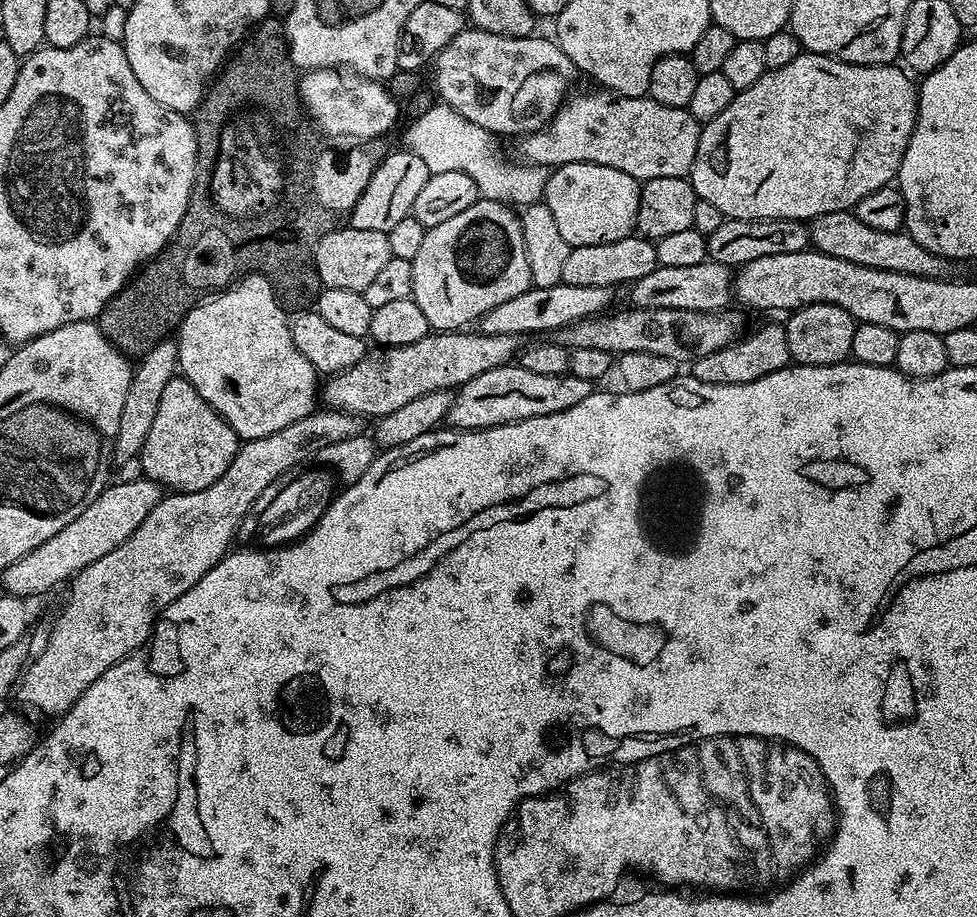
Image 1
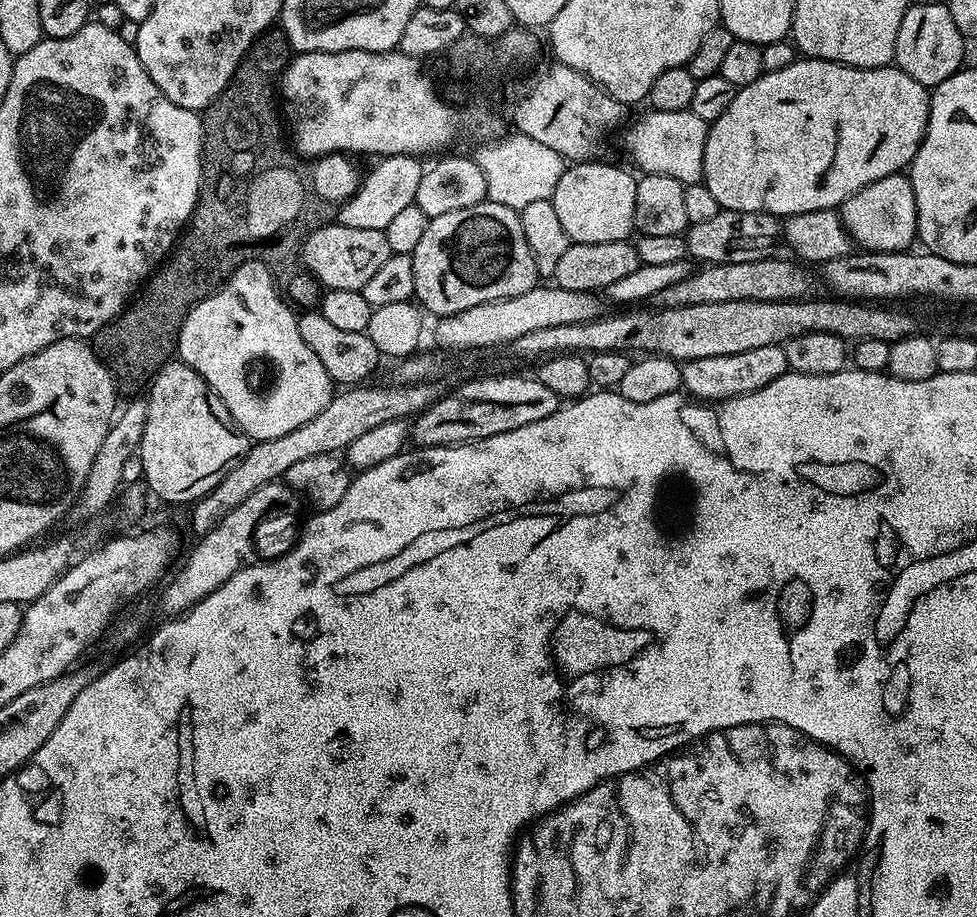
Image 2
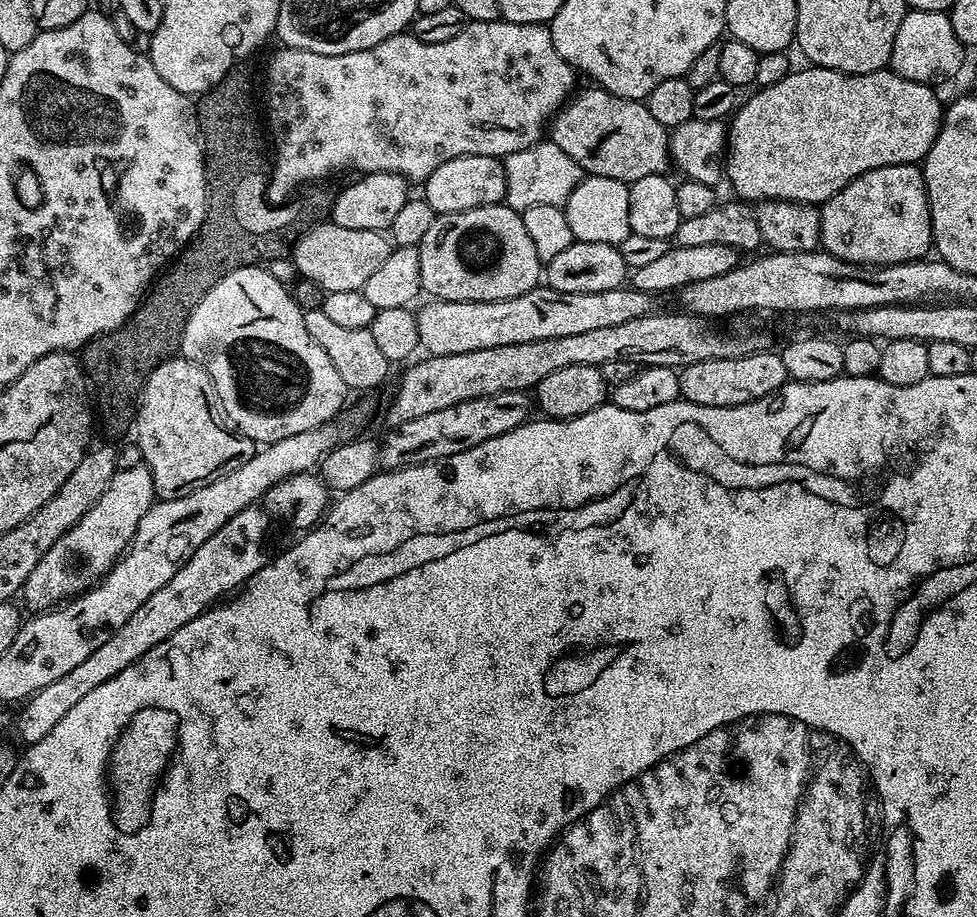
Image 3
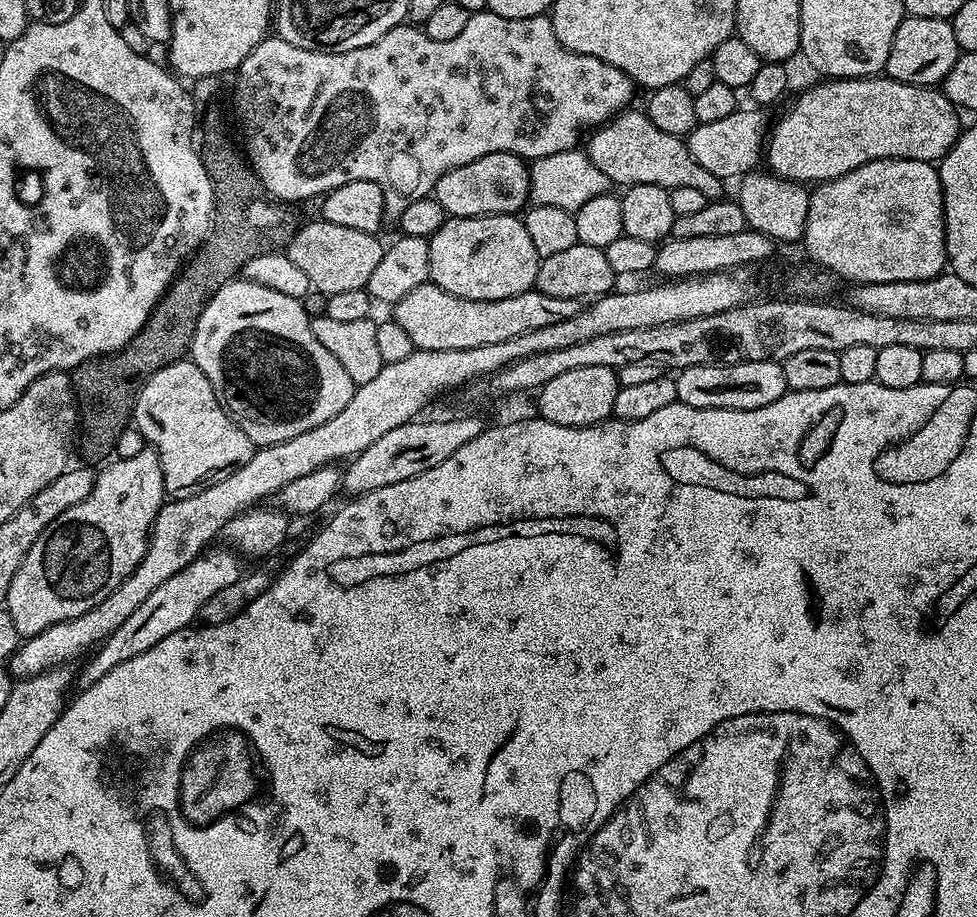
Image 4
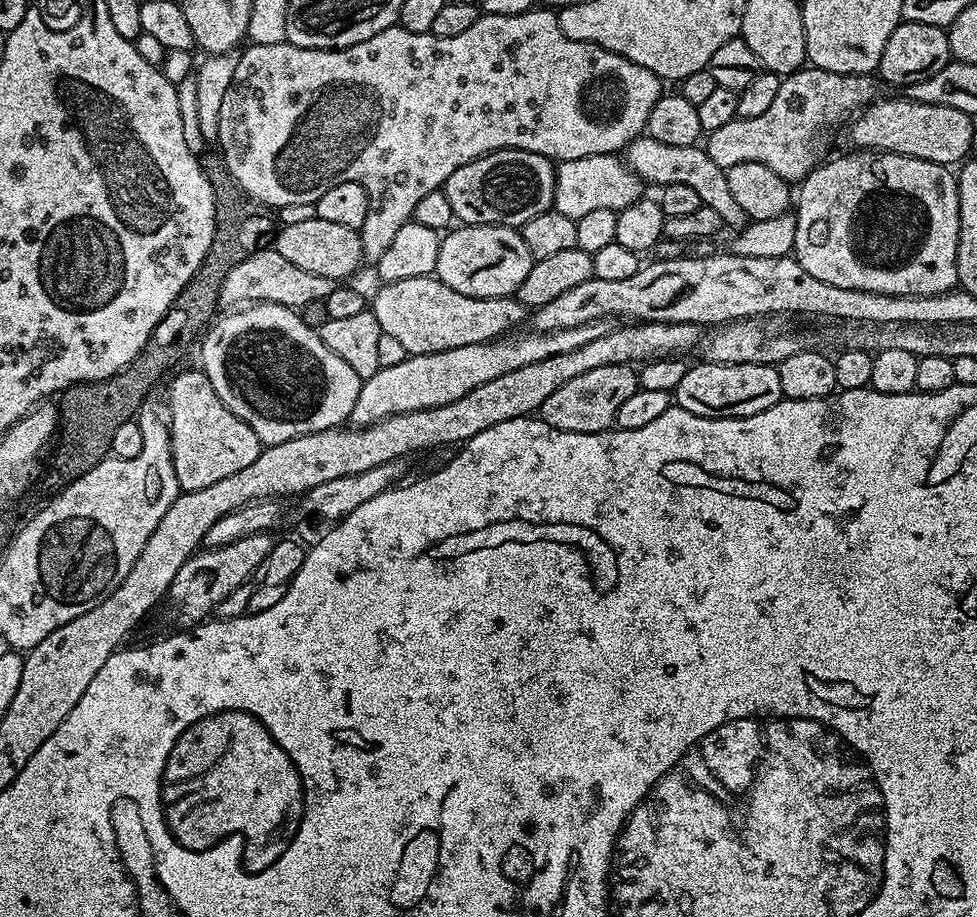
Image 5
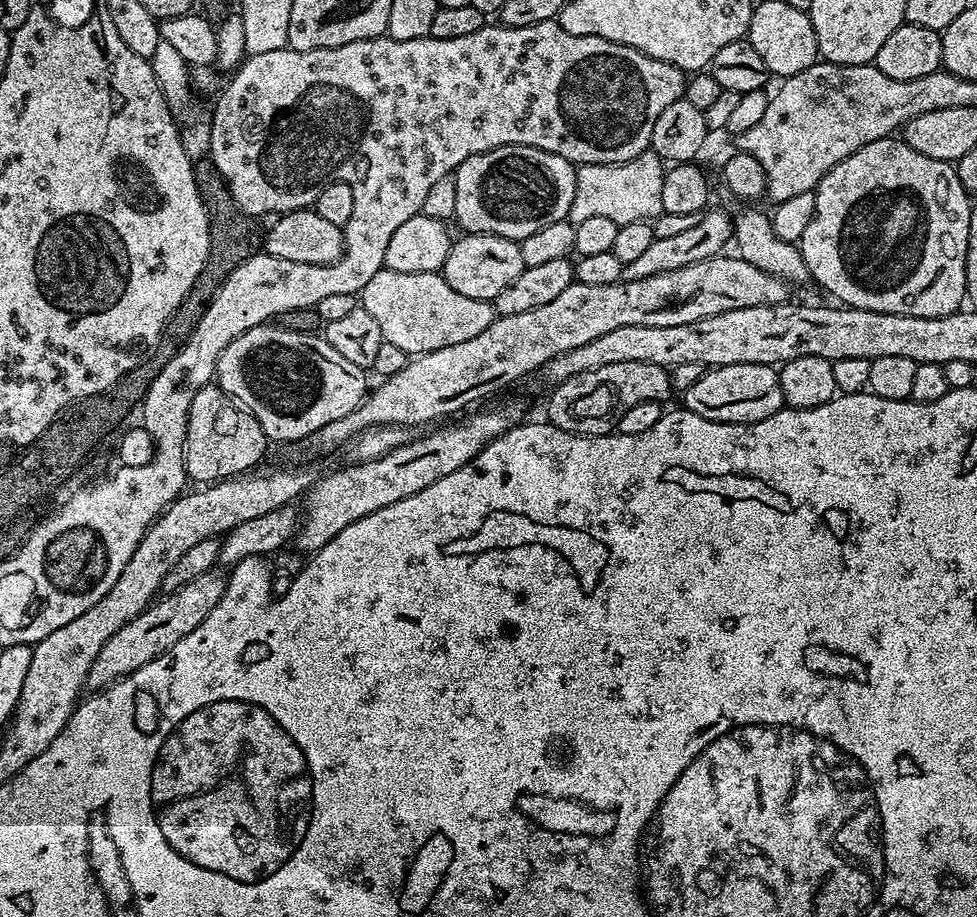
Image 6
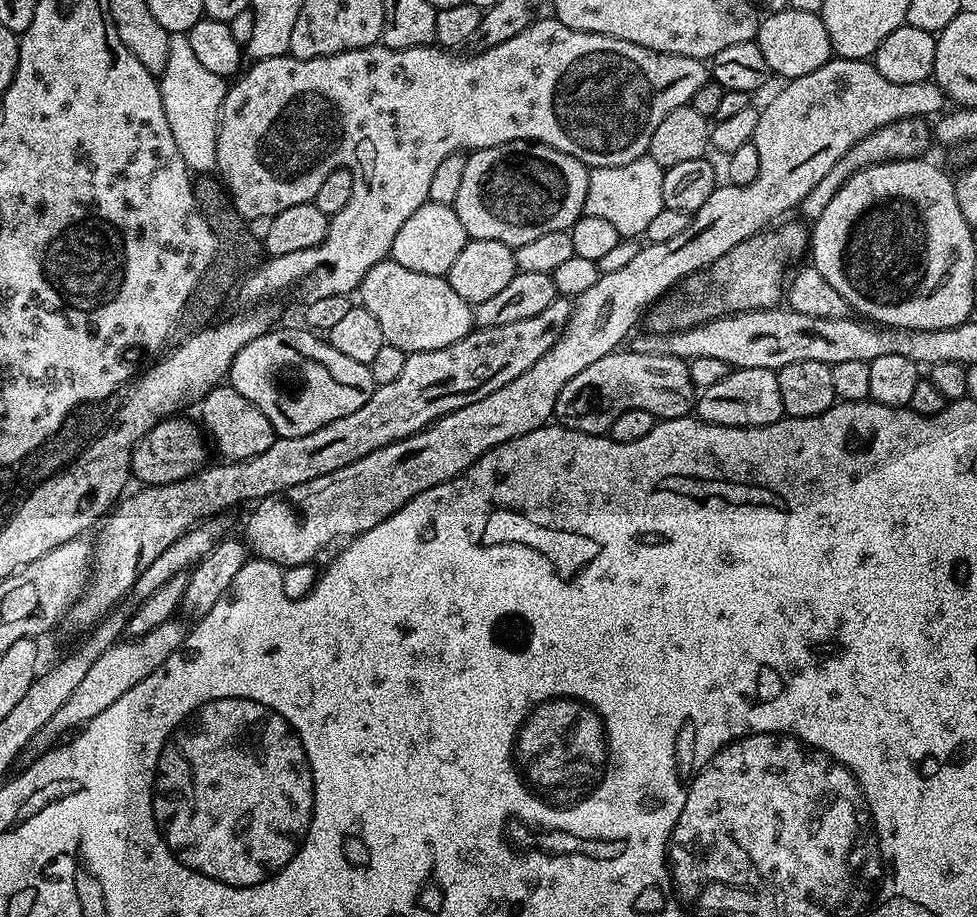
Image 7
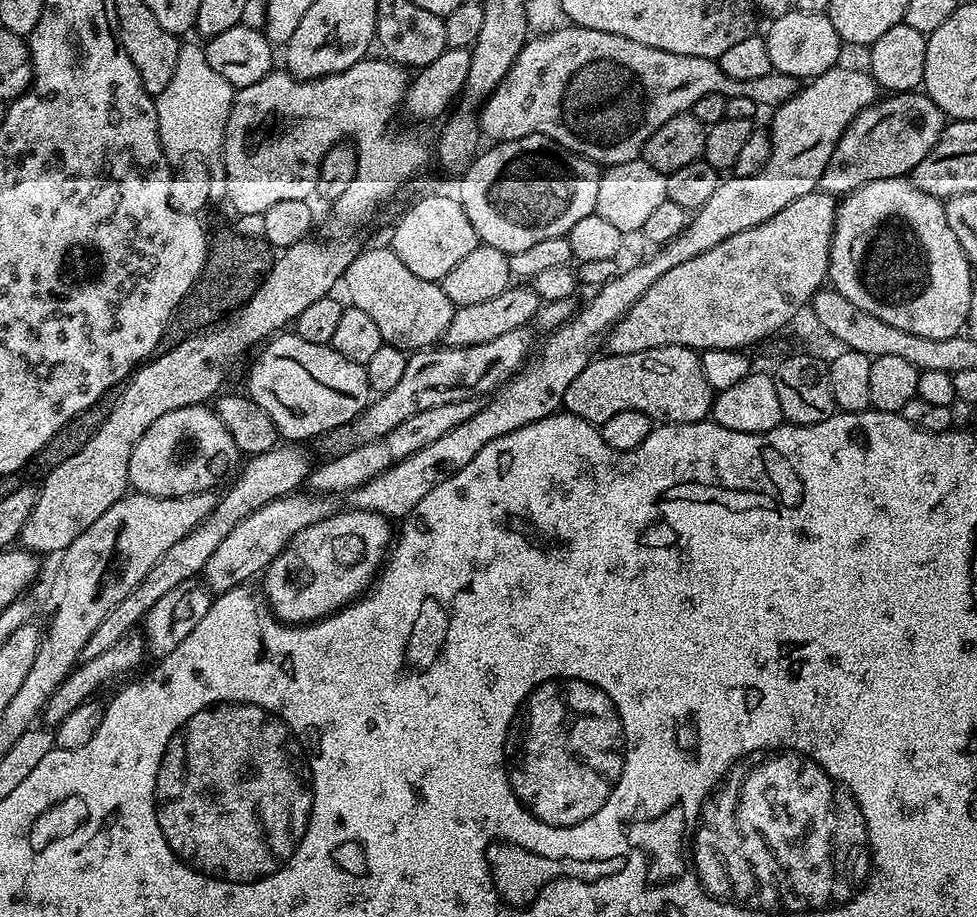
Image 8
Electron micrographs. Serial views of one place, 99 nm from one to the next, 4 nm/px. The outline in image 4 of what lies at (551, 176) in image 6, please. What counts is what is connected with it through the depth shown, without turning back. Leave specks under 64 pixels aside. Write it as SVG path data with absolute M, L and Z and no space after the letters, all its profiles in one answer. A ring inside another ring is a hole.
M512 152L486 154L486 158L474 158L474 162L442 174L434 198L448 216L511 216L529 203L528 169L526 161Z

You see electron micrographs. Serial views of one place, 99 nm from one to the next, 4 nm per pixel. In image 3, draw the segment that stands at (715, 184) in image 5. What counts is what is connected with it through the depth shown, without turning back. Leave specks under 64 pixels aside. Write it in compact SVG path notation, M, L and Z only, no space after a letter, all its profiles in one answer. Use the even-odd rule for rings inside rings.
M599 86L588 88L580 94L575 93L552 118L548 130L552 143L561 147L587 175L615 178L627 184L650 174L665 175L672 164L670 134L660 122L655 121L648 106L643 101L612 95Z

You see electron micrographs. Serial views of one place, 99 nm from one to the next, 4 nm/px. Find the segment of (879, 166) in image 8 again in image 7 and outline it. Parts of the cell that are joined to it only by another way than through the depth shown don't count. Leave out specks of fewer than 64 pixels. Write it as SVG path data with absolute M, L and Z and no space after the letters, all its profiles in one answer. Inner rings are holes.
M918 116L902 118L890 126L882 126L878 130L874 130L869 136L862 137L850 150L846 150L844 157L838 162L834 162L834 166L830 166L826 178L822 178L822 182L818 182L818 186L814 186L814 190L810 190L810 194L806 194L806 198L798 209L799 215L804 215L805 221L816 221L822 214L822 210L826 210L826 202L830 202L830 198L834 198L834 194L838 194L840 187L860 168L871 164L881 164L884 160L915 160L923 157L927 153L924 151L927 150L928 143L931 145L933 140L934 132L929 121Z

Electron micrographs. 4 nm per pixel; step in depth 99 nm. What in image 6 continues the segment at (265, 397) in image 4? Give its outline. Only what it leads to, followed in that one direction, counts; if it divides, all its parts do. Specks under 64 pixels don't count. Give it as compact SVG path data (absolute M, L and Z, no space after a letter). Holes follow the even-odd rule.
M275 323L259 324L256 328L246 330L218 358L215 379L218 387L232 397L241 408L247 408L254 418L258 418L258 426L268 436L269 441L296 440L302 442L314 430L322 430L326 422L338 422L338 418L346 418L364 401L370 391L370 383L365 369L354 366L347 358L342 358L334 346L327 344L323 335L311 336L308 332L295 332L292 328L275 328Z

